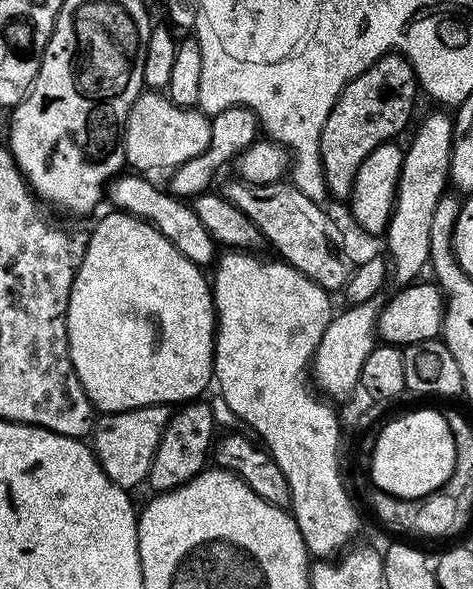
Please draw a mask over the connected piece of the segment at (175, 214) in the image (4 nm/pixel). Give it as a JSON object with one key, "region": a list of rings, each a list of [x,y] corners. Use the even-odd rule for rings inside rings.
{"region":[[[120,174],[111,181],[109,185],[109,200],[112,200],[114,207],[128,216],[136,216],[147,224],[152,224],[158,232],[165,234],[185,258],[189,258],[200,266],[214,265],[217,259],[217,245],[215,239],[201,226],[201,218],[191,209],[190,203],[184,202],[178,196],[172,196],[170,191],[158,188],[150,184],[150,179],[139,174]],[[216,251],[216,252],[215,252]]]}

